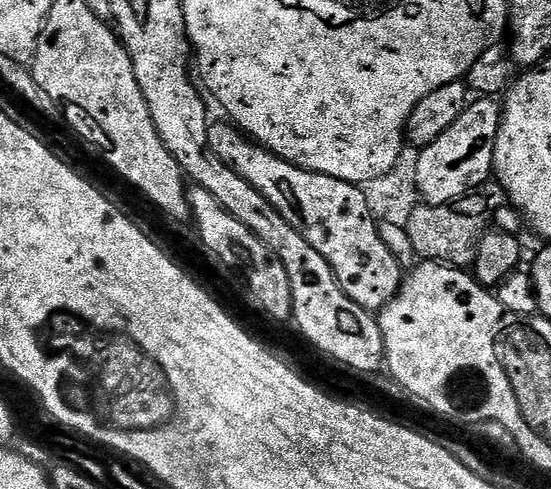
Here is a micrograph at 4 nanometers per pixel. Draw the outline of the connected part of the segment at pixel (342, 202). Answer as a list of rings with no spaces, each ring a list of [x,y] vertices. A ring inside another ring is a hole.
[[[213,122],[209,126],[208,146],[226,161],[226,165],[230,165],[230,169],[234,169],[234,173],[258,189],[258,193],[262,193],[262,197],[266,197],[266,201],[270,201],[270,205],[274,205],[274,209],[278,209],[278,213],[282,213],[282,217],[286,217],[286,221],[294,225],[294,229],[298,229],[298,233],[302,233],[322,257],[326,257],[350,301],[373,313],[379,312],[398,293],[402,269],[398,261],[394,261],[394,253],[386,249],[378,222],[371,215],[359,185],[295,167],[267,147],[260,146],[239,127],[223,122]]]

